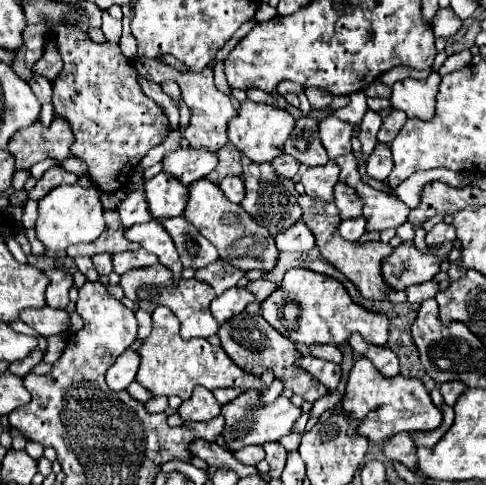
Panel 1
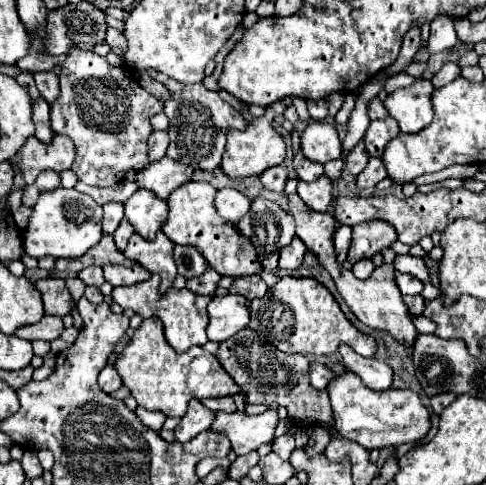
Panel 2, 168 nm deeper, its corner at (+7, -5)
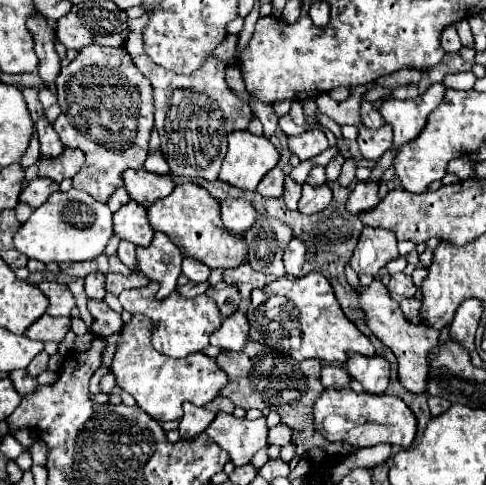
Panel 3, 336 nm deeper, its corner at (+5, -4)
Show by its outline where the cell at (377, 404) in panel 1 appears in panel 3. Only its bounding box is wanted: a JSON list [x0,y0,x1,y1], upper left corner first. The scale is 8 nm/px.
[313,389,417,449]

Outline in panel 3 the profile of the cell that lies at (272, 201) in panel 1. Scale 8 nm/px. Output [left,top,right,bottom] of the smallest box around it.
[245,217,291,277]

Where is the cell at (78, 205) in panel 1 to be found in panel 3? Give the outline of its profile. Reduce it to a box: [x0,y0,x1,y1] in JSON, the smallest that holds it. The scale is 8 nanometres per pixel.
[13,189,111,263]

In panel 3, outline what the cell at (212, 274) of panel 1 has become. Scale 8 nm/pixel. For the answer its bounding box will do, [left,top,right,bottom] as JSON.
[177,281,209,297]

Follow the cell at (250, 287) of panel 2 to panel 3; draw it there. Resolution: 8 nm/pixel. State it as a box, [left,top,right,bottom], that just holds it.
[223,263,265,305]

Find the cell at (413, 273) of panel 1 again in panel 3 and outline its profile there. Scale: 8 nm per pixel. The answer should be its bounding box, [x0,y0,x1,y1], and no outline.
[387,273,417,301]

